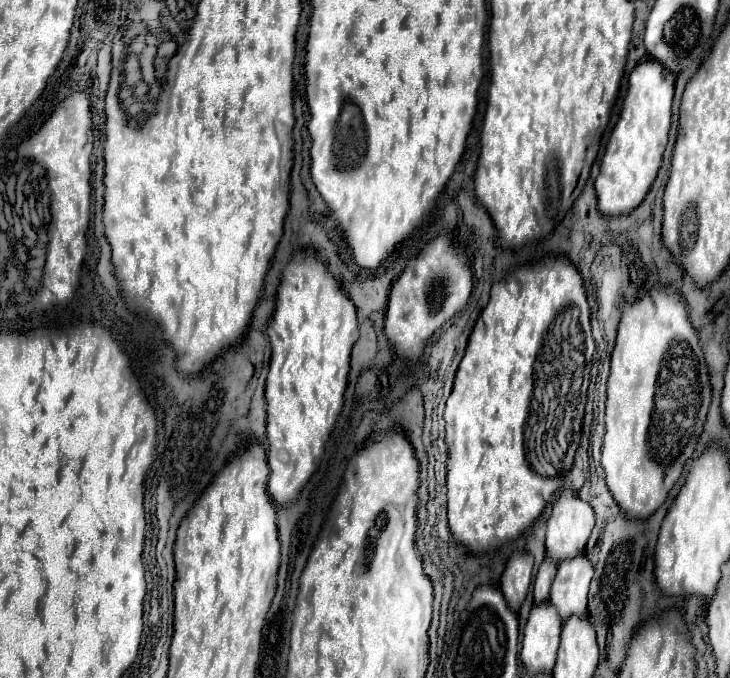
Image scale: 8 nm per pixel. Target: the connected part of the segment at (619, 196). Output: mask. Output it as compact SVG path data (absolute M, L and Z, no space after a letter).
M646 59L634 67L628 79L628 93L622 103L620 119L612 129L600 163L600 173L594 183L598 209L602 215L614 217L630 213L646 197L652 181L656 179L656 173L662 163L662 153L668 143L672 97L674 79L662 63Z

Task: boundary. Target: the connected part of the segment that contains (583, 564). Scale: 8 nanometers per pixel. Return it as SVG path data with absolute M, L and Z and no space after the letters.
M576 555L558 563L558 573L550 589L550 603L562 619L568 619L570 615L586 615L586 597L592 573L594 569L586 555Z

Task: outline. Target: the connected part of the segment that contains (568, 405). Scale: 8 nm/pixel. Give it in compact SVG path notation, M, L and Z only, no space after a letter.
M546 257L539 262L527 264L515 272L508 273L504 279L492 285L490 301L486 309L480 313L474 331L468 339L466 353L460 361L452 395L446 401L444 421L446 421L446 445L448 445L448 525L456 541L466 545L474 553L484 553L488 549L496 549L498 545L518 537L524 533L534 519L542 513L546 501L554 495L556 489L564 485L564 477L574 463L574 453L580 443L580 429L584 419L584 403L586 389L590 381L590 361L594 353L594 339L590 333L590 307L586 303L586 291L582 285L582 277L574 263L568 257Z

